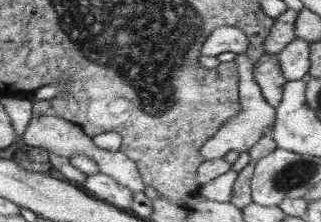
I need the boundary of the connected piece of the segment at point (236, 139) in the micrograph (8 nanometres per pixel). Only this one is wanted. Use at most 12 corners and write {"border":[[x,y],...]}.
{"border":[[246,53],[233,62],[241,112],[199,149],[206,161],[249,152],[275,122]]}

